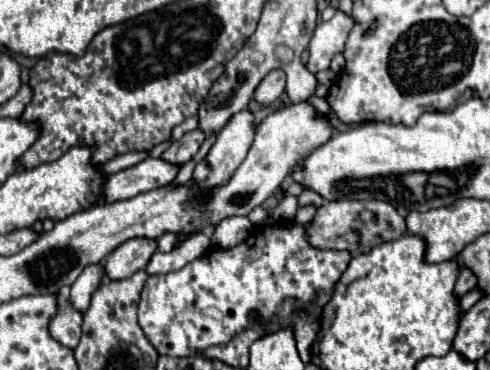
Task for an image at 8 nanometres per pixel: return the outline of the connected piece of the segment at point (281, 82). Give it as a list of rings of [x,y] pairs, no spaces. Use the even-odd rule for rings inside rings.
[[[272,70],[256,88],[254,100],[262,106],[270,106],[274,100],[278,100],[286,86],[286,74],[282,70]]]

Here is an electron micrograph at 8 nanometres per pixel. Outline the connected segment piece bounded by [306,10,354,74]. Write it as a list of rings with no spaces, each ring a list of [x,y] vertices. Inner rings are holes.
[[[336,12],[332,20],[328,22],[322,22],[316,26],[314,30],[314,36],[310,40],[310,46],[308,46],[308,52],[310,52],[310,58],[308,58],[308,64],[306,68],[316,74],[320,70],[326,70],[330,66],[330,60],[336,52],[342,52],[344,50],[344,44],[348,40],[348,34],[354,26],[354,20],[352,16],[346,16],[344,12]]]

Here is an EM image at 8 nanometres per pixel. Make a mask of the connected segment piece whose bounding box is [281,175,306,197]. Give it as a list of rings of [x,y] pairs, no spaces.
[[[288,175],[287,178],[284,180],[281,188],[282,188],[285,196],[291,195],[291,196],[298,197],[304,190],[306,190],[306,188],[303,187],[302,185],[294,182],[289,177],[291,177],[291,176]]]

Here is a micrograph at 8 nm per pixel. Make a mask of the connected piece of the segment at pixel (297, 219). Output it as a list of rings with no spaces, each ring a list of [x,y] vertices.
[[[304,206],[304,208],[300,208],[300,210],[296,212],[296,216],[294,216],[292,224],[308,224],[308,222],[312,220],[314,212],[316,212],[316,208],[314,208],[314,206]]]

